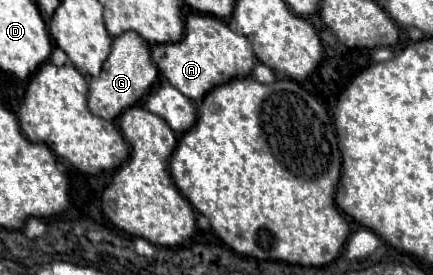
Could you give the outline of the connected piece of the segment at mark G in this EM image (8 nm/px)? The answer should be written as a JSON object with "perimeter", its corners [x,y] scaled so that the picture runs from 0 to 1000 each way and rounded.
{"perimeter":[[[289,116],[261,145],[256,196],[238,233],[238,255],[229,276],[210,284],[206,298],[206,349],[201,378],[210,415],[233,422],[242,436],[266,436],[279,422],[284,400],[316,385],[330,349],[344,335],[353,298],[363,291],[363,240],[349,218],[344,160],[316,124],[316,116]]]}

